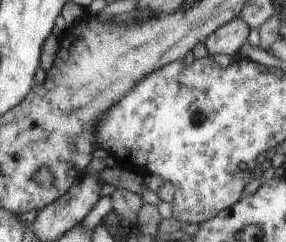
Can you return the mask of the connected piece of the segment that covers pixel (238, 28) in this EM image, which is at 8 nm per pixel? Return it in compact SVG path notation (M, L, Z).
M237 17L211 32L203 44L209 56L217 53L234 55L246 40L249 30L248 25Z

